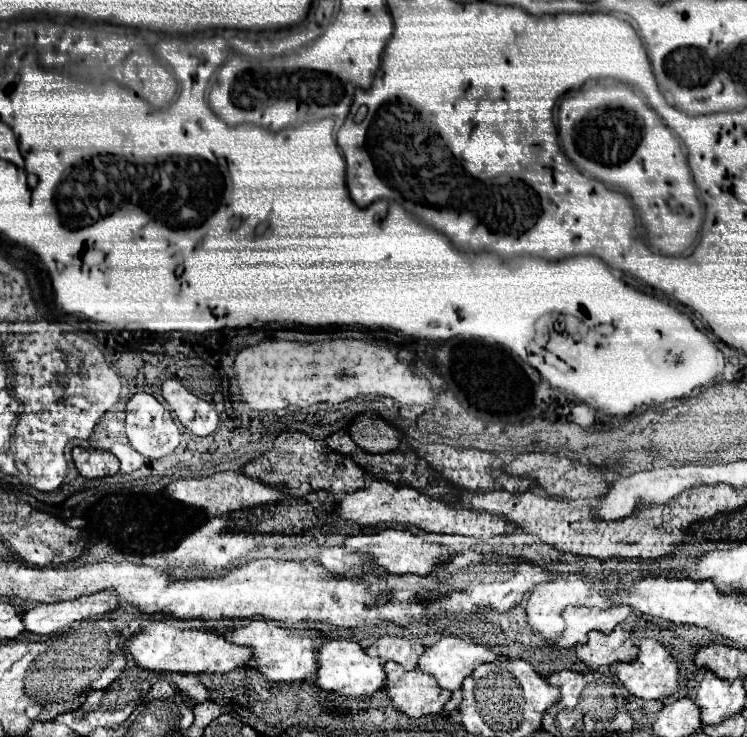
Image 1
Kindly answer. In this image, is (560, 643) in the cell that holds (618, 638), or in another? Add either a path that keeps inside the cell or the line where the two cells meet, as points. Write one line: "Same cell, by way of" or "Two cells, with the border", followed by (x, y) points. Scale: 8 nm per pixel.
Two cells, with the border (575, 649), (576, 644), (588, 641), (588, 634), (590, 632), (598, 631), (602, 634), (609, 634), (616, 626), (621, 625)

